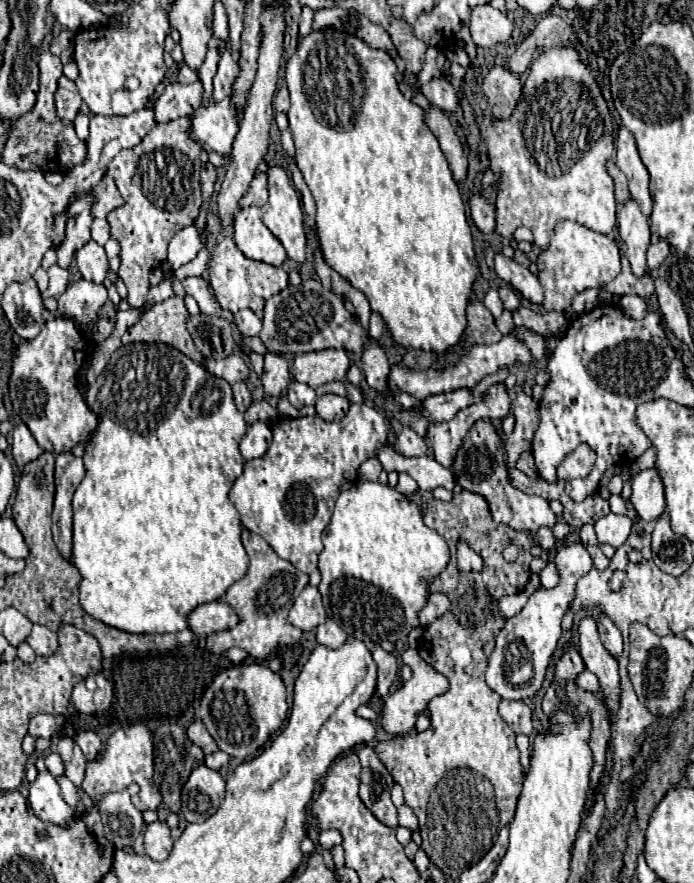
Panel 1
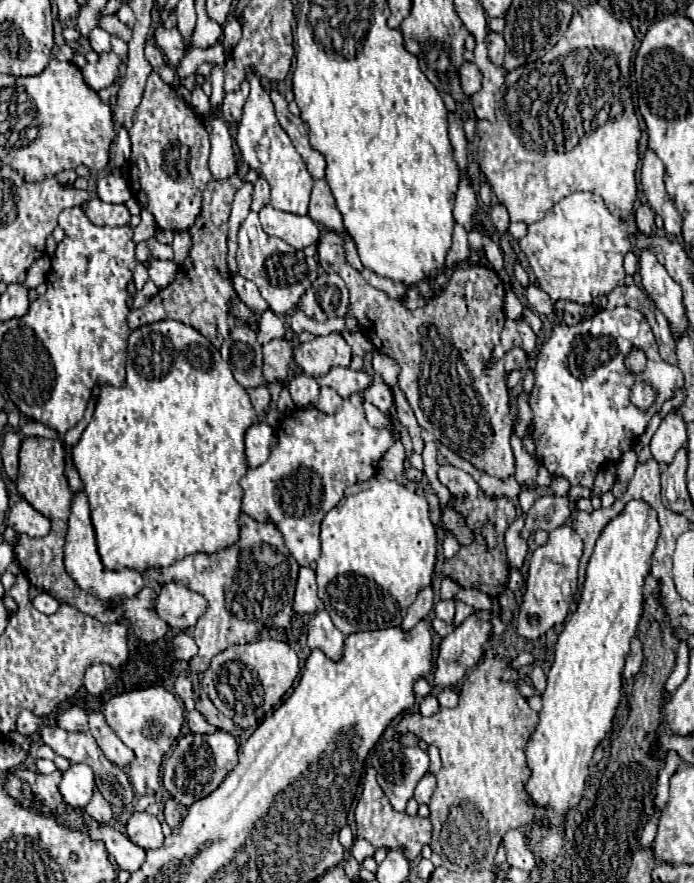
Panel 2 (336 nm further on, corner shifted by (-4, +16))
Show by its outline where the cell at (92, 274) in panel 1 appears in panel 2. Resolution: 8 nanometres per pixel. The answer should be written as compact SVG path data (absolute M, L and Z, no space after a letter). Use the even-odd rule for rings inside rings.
M92 198L86 204L86 216L96 226L123 226L129 223L131 214L124 204L106 204L100 198Z

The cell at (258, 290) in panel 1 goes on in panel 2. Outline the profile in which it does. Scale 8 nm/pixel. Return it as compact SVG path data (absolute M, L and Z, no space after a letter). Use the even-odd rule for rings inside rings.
M250 212L238 230L236 258L238 258L238 274L252 280L260 288L260 294L264 296L274 314L290 314L296 308L302 292L318 277L318 261L314 257L306 259L302 250L288 246L280 238L268 236L262 230L256 212Z

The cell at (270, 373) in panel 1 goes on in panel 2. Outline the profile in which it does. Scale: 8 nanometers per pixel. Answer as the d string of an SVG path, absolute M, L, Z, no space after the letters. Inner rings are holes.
M266 310L260 314L260 322L258 322L258 340L260 344L268 344L268 340L276 340L276 338L284 338L284 322L272 312Z

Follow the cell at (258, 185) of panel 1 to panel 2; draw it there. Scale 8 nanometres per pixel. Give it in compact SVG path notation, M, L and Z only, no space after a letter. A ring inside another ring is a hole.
M260 176L260 178L254 182L254 192L252 192L252 212L260 212L260 208L268 204L268 196L270 196L270 186L268 186L268 182Z

